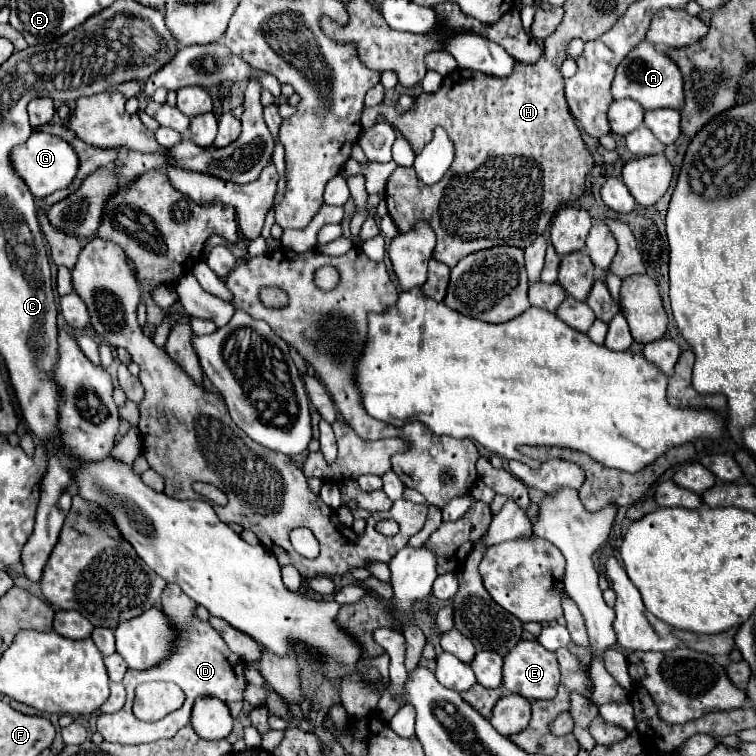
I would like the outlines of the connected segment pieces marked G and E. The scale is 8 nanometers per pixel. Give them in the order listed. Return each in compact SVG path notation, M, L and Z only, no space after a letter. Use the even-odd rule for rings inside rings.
M34 131L26 143L16 145L16 149L12 149L10 163L12 163L14 173L28 185L30 193L36 199L44 199L44 197L52 195L54 191L68 187L78 171L78 157L76 157L72 145L68 145L60 137L40 133L40 131Z
M520 641L512 653L504 657L504 681L502 685L510 693L518 693L526 697L528 701L534 699L552 699L556 697L558 685L560 685L560 669L558 659L552 651L544 649L538 641Z

